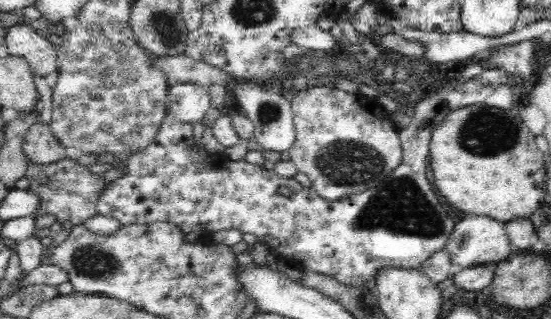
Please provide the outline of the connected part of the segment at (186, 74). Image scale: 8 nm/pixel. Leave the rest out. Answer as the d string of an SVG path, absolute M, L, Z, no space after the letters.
M184 54L157 56L154 63L166 74L167 88L185 83L206 87L211 84L221 84L225 87L235 82L219 68L187 58Z

